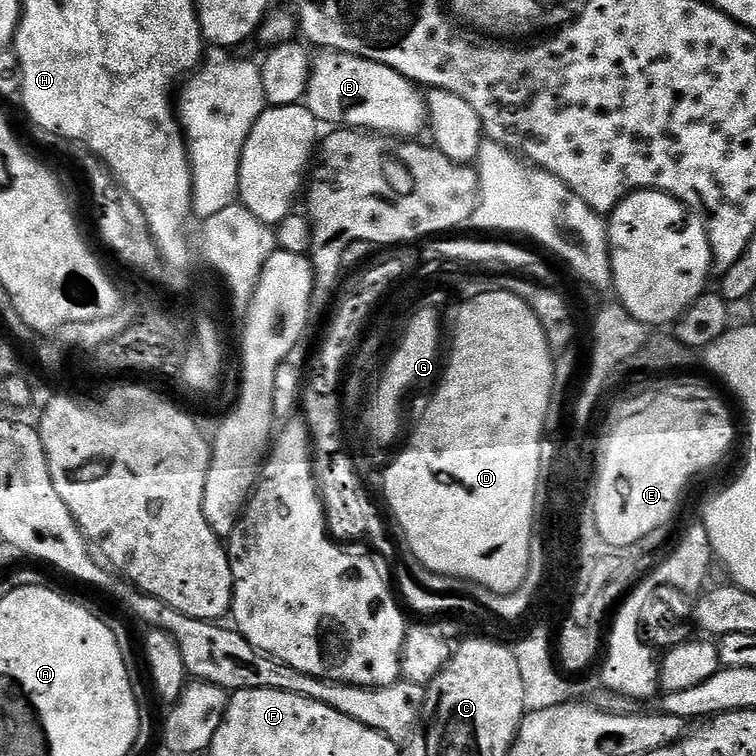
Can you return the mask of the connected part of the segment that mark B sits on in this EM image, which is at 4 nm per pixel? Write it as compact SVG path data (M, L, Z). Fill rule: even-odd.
M320 50L312 56L304 100L321 125L332 124L328 126L387 134L393 138L416 138L428 124L426 96L417 85L390 66L345 52Z

